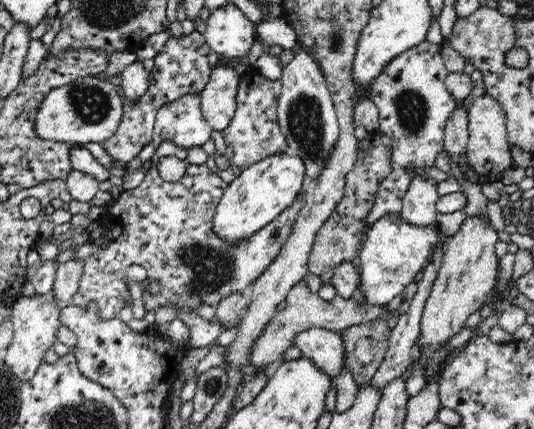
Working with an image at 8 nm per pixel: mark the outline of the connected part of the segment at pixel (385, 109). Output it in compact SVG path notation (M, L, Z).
M423 41L421 45L394 59L375 80L372 80L365 93L378 107L380 131L392 138L393 149L393 170L380 184L374 207L369 216L365 217L368 227L386 213L401 211L402 196L408 191L410 181L414 177L414 173L410 173L412 167L416 169L432 165L436 155L444 147L445 128L454 109L455 97L445 84L449 72L440 51L440 44Z

